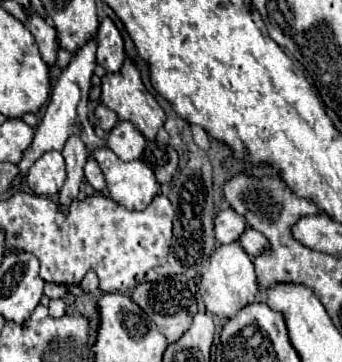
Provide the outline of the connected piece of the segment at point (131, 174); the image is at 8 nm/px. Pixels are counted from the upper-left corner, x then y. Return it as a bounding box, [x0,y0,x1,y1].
[92,147,158,211]

